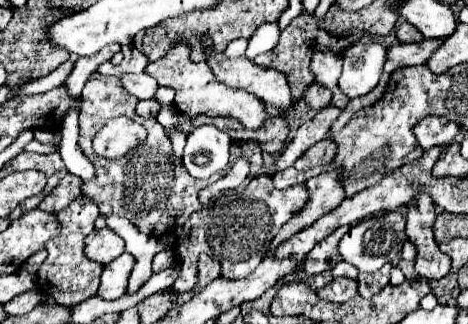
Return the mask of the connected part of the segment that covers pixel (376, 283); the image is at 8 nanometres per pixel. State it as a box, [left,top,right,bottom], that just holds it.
[357,263,391,299]

